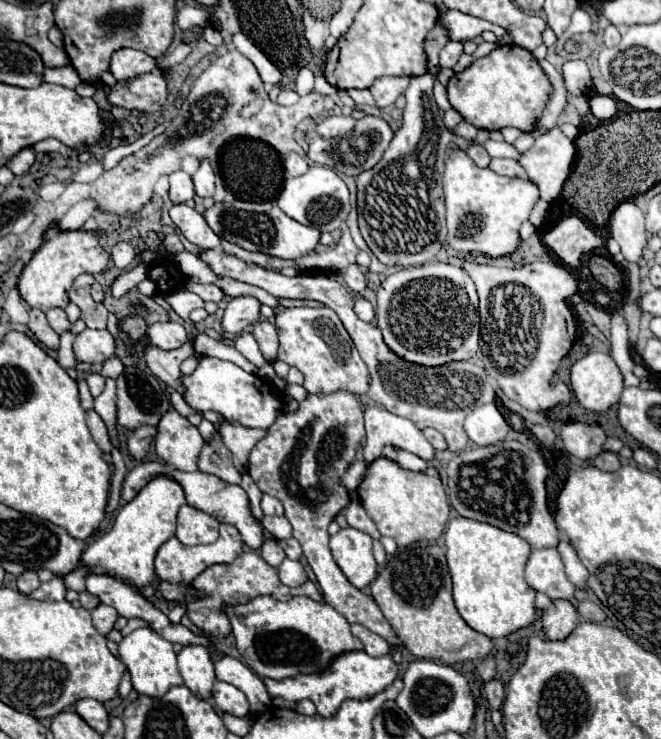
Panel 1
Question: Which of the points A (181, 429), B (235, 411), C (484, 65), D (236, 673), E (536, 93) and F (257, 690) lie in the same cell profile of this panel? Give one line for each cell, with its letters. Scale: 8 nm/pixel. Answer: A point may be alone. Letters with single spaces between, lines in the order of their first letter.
A
B
C E
D F

